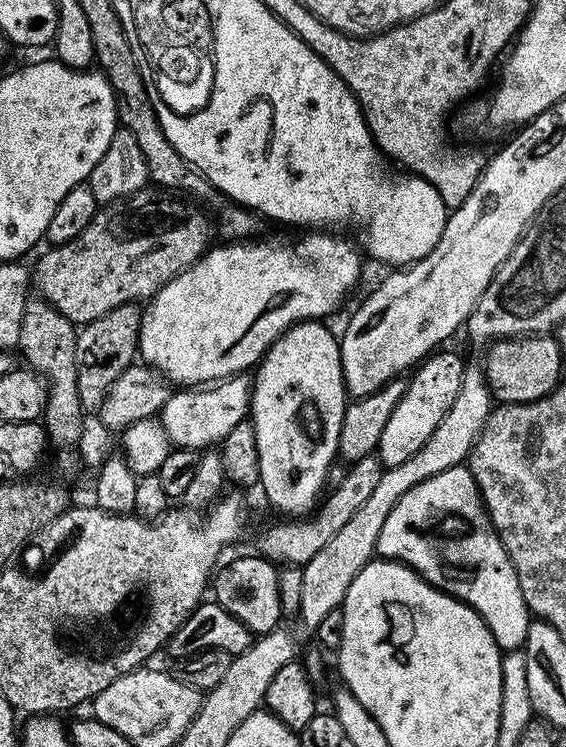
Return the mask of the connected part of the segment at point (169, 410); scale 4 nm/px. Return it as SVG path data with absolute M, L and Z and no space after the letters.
M247 375L229 376L211 386L192 386L187 390L176 390L169 395L168 401L158 413L158 419L172 446L212 450L223 444L225 438L234 430L234 426L245 423L250 416L252 402L252 380Z

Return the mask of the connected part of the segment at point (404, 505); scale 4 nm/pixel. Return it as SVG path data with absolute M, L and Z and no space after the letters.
M467 466L434 474L434 478L426 478L426 482L418 482L418 486L406 490L406 494L398 498L394 510L390 510L390 518L386 518L378 534L376 556L400 561L406 567L413 568L428 584L470 605L484 619L490 634L494 634L496 645L502 650L523 649L530 613L522 598L522 586L499 534L492 527L492 519L488 517L488 509L480 497L480 487Z

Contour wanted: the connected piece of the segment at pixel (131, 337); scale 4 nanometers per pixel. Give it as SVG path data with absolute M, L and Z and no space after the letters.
M139 303L123 304L102 318L83 325L76 334L76 373L78 374L78 398L85 413L95 413L104 404L108 391L118 382L127 368L131 368L138 356L140 327L144 313Z

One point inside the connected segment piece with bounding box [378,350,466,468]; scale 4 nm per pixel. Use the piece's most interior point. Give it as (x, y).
(434, 384)

